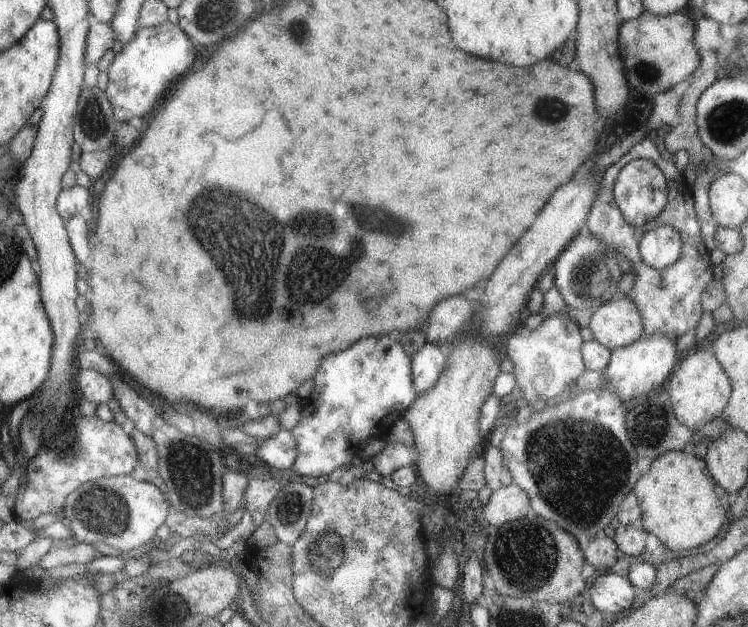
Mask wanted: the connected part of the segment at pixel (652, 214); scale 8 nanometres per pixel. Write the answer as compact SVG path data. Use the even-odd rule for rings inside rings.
M648 159L630 161L617 174L613 186L613 195L622 217L633 227L639 227L654 220L669 201L666 177L656 166L656 163Z

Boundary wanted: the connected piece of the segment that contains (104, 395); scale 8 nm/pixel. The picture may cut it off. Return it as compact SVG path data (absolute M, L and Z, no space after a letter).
M94 369L78 370L77 391L80 398L97 405L107 404L114 397L111 380L105 374Z

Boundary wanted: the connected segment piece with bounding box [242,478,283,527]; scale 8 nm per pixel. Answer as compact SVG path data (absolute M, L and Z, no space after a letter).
M253 478L246 485L242 507L252 516L256 526L267 518L267 510L276 495L282 490L282 480Z

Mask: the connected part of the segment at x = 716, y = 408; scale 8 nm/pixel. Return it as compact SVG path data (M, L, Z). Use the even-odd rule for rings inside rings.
M696 347L685 355L678 366L675 366L667 378L665 388L670 395L676 418L694 433L721 416L722 409L731 395L730 379L716 360L712 349L703 350Z

